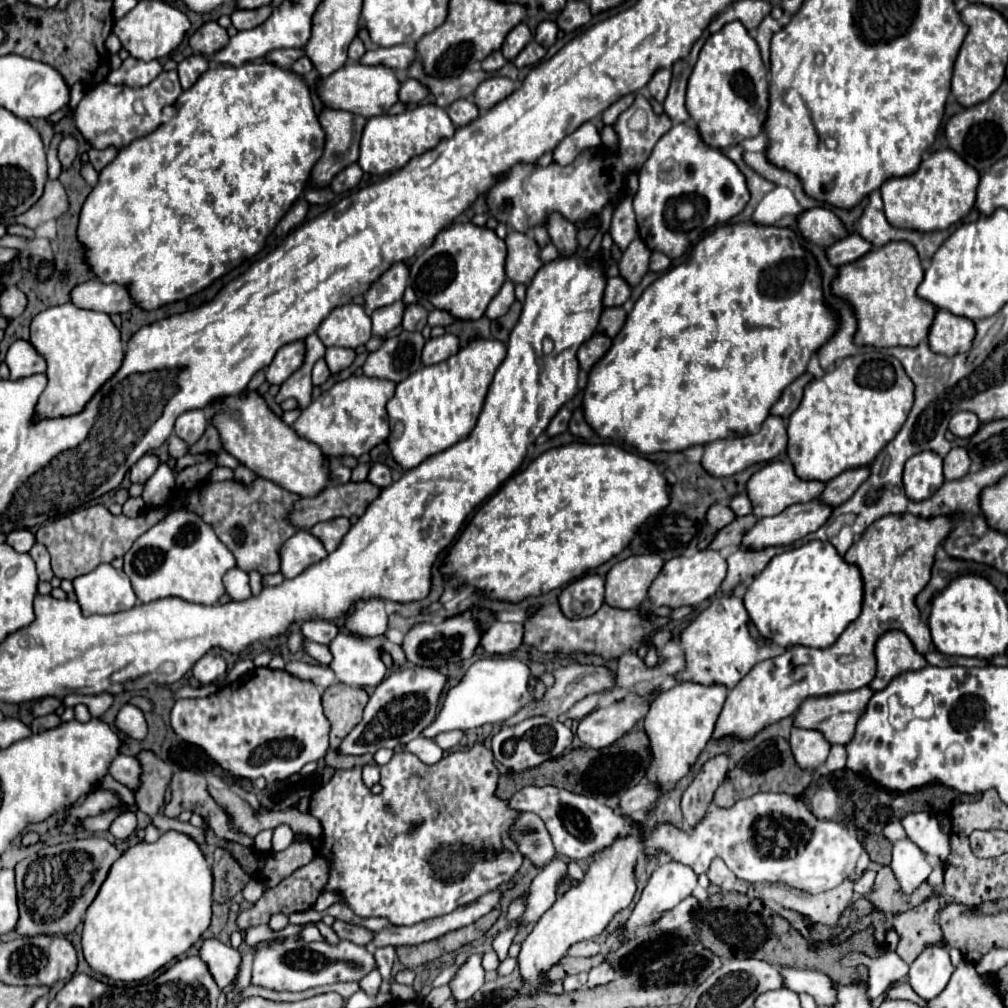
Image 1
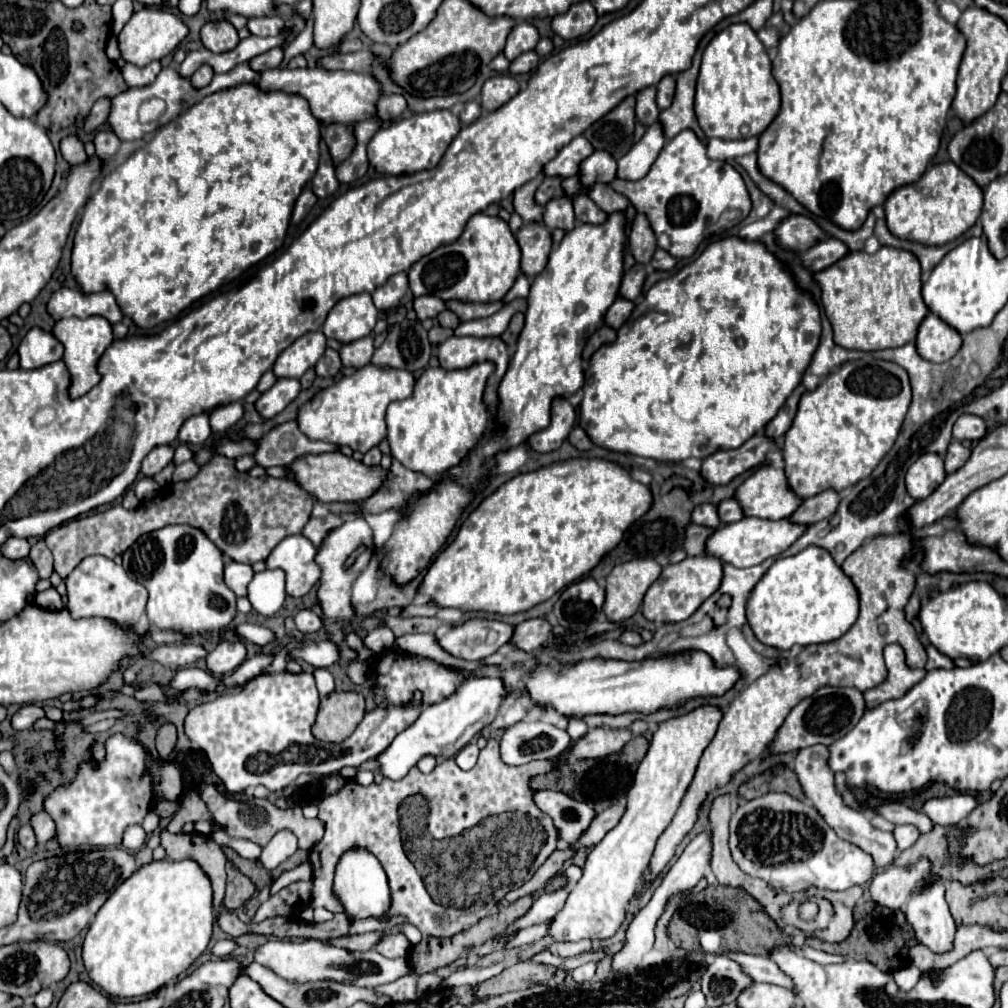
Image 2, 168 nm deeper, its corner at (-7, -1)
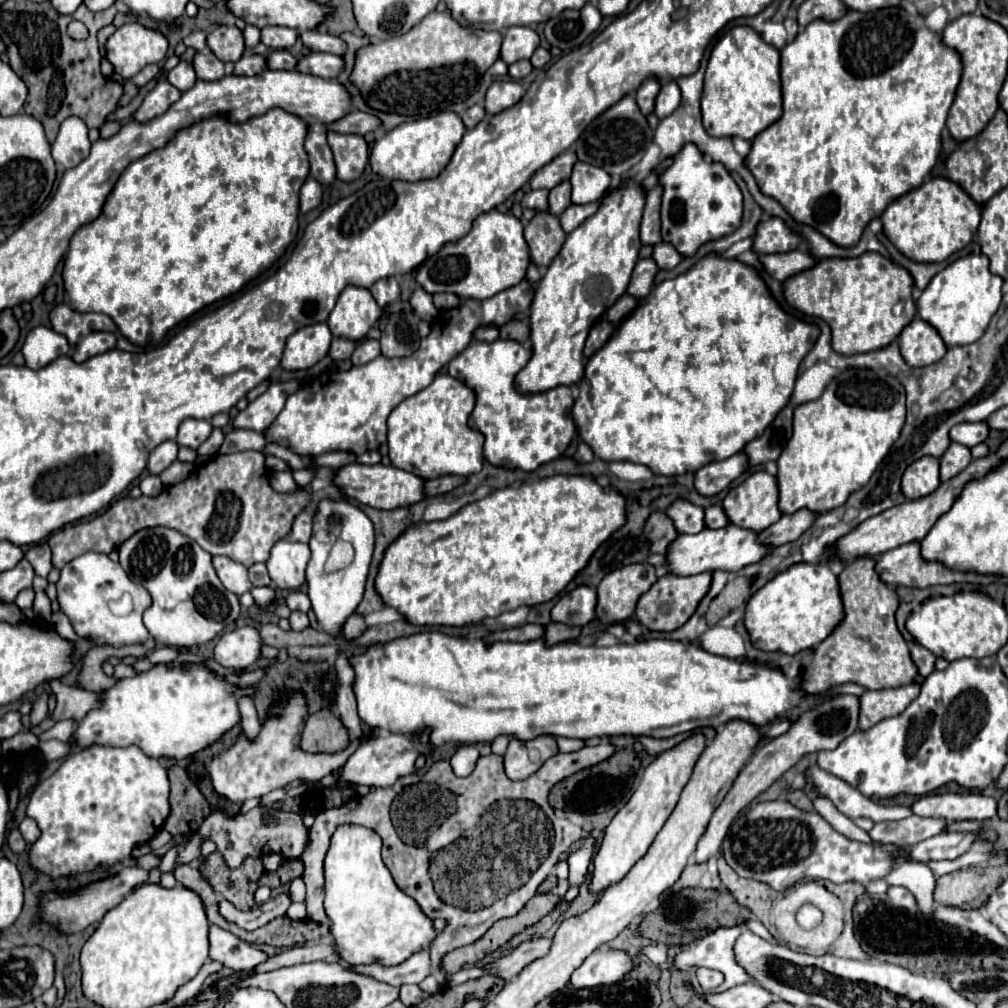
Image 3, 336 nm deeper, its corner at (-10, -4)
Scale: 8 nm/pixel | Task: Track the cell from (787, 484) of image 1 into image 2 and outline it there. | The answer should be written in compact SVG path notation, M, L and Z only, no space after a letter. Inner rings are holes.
M763 464L753 472L735 492L735 498L741 502L745 516L781 520L789 518L801 504L799 498L785 476L785 470Z

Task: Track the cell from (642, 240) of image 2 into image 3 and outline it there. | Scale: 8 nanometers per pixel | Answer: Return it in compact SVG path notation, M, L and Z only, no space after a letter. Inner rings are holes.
M656 185L652 191L648 191L644 217L640 225L640 237L644 245L656 245L662 241L660 235L660 201L662 201L662 185Z

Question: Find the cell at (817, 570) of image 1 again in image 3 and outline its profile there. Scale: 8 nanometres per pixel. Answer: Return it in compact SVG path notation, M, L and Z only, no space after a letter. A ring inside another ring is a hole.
M826 563L818 565L792 565L784 573L778 573L772 581L760 587L746 603L744 625L750 635L750 643L762 651L782 651L794 655L802 649L816 647L828 633L842 621L842 601L838 579Z

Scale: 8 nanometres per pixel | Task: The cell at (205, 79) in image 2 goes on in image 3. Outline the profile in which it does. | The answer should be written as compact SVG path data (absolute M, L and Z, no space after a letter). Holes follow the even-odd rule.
M196 53L192 59L196 77L202 81L216 81L220 77L224 77L224 63L214 55L214 53Z

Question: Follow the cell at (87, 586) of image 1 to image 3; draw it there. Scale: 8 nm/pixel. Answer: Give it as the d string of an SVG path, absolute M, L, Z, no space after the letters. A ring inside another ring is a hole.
M84 553L70 563L66 563L60 571L60 579L56 583L60 611L70 619L78 637L92 641L94 645L144 645L150 637L148 629L142 623L144 611L152 605L150 593L128 579L124 569L110 561L104 553Z

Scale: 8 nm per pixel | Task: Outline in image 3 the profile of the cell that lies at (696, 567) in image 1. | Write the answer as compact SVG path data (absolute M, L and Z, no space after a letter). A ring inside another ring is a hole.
M700 573L700 575L690 575L690 577L676 577L676 575L664 575L660 577L650 591L646 591L636 605L634 617L648 627L650 631L672 631L684 625L688 617L696 611L696 605L700 603L700 597L708 593L708 585L712 581L710 573Z

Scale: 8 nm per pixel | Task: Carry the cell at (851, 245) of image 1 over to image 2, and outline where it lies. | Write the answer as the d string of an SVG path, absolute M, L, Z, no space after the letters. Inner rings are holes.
M827 238L825 242L819 242L817 246L813 246L803 256L803 262L807 268L821 272L821 270L833 266L835 262L839 262L841 258L845 258L847 254L849 254L849 248L845 242L841 242L837 238Z

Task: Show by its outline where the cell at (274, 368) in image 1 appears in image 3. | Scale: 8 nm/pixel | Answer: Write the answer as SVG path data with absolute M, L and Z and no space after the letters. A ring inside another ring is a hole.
M326 323L306 325L298 329L292 337L288 337L280 367L288 371L310 369L328 353L330 343L332 343L332 333Z

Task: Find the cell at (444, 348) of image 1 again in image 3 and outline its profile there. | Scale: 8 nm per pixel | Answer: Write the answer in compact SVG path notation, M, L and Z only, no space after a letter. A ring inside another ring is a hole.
M472 341L466 351L456 355L448 365L448 373L476 395L468 425L484 435L484 459L496 467L534 471L560 457L576 433L570 417L574 405L570 387L558 385L556 389L542 393L520 393L516 389L514 379L520 369L526 367L530 357L532 349L526 349L518 341Z

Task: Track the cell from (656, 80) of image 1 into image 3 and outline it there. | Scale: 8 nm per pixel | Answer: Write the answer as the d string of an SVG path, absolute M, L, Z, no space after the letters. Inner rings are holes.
M674 81L670 83L664 83L658 97L656 97L656 103L654 103L654 113L658 115L658 119L664 119L668 117L676 107L680 105L680 89Z

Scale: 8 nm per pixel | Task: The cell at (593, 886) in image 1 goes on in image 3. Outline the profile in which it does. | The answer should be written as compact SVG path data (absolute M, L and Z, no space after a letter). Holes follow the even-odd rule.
M692 735L690 739L682 741L680 745L676 745L670 751L664 751L662 755L658 755L640 775L638 785L634 795L630 797L630 801L614 815L612 823L604 829L604 839L600 843L600 849L594 857L594 873L592 873L592 883L590 889L592 891L604 891L608 889L612 883L620 881L620 877L624 877L632 865L648 851L648 847L652 845L656 833L662 829L664 821L670 817L672 809L676 807L680 793L684 789L684 785L688 783L692 769L700 757L700 753L706 747L706 739L704 735Z

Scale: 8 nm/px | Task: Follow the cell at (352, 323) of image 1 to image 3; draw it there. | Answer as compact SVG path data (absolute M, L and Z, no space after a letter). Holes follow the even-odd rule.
M348 285L328 317L328 327L334 337L360 339L382 315L382 309L374 301L368 289Z

